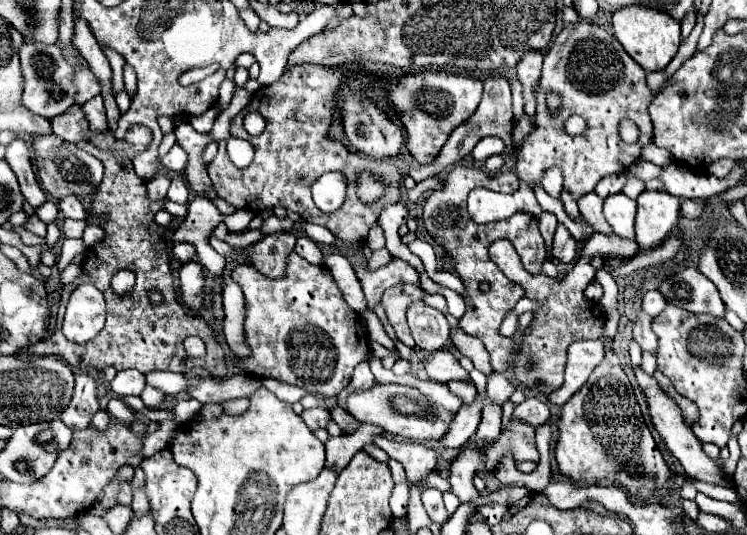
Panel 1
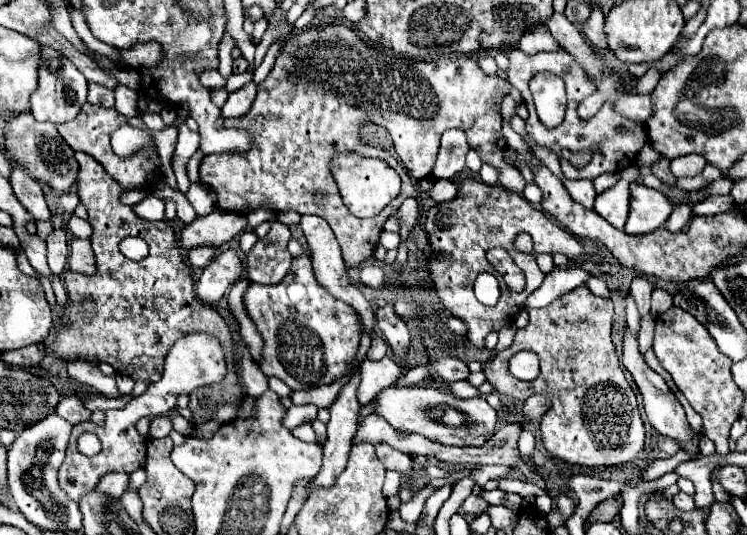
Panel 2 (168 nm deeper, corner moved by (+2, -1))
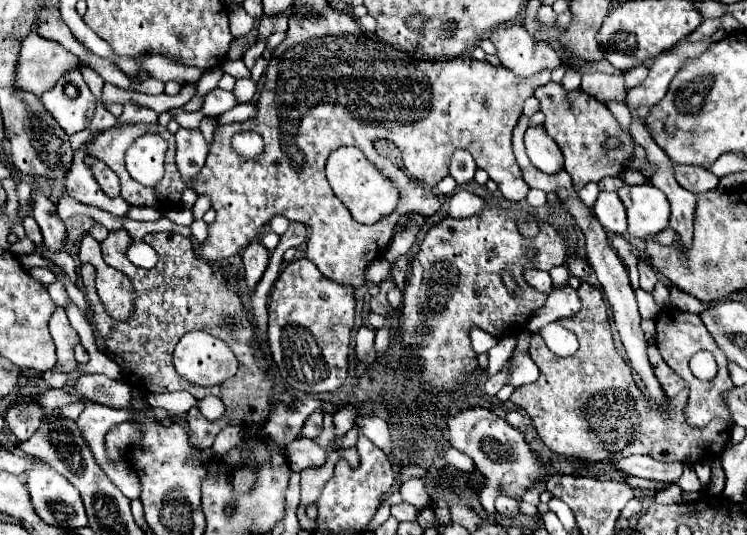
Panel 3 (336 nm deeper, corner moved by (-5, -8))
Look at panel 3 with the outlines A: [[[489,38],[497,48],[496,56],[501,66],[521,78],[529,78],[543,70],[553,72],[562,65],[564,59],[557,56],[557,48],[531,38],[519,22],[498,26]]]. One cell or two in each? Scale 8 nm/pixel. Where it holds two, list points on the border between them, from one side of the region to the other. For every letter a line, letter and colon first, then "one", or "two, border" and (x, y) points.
A: one

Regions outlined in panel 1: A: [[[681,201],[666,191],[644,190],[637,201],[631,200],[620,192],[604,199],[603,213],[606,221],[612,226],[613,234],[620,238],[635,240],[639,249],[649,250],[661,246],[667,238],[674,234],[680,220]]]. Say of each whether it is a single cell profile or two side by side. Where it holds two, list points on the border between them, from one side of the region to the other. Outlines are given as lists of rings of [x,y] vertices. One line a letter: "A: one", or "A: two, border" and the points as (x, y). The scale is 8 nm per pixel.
A: two, border (637, 201), (634, 218), (635, 239)

